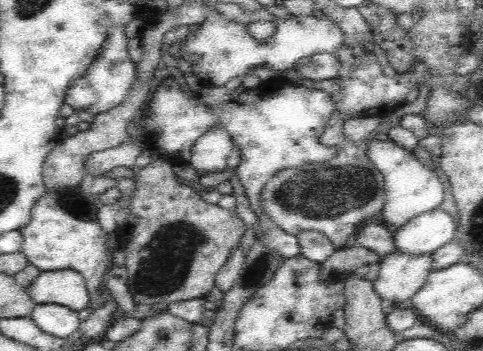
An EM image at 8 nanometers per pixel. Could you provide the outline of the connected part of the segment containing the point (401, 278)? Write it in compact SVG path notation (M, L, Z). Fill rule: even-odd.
M396 250L381 258L374 291L388 308L395 307L410 300L424 286L433 269L432 253L410 255Z

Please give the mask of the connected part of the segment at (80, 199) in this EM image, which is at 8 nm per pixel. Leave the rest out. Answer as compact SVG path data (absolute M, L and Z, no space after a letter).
M78 187L64 192L47 191L31 208L31 219L19 231L23 236L22 254L29 264L42 271L75 271L84 277L88 289L88 307L94 310L104 304L102 294L104 276L112 261L106 259L107 235L98 224L98 198L84 193Z

